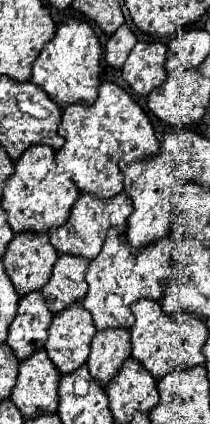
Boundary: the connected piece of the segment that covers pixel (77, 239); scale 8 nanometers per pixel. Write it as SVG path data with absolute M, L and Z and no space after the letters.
M126 191L118 193L112 199L102 199L96 195L82 193L78 201L74 203L68 221L48 231L50 243L58 249L58 253L72 253L72 255L80 255L86 259L94 259L100 253L100 247L104 245L104 239L110 227L120 227L120 231L126 231L126 219L130 213L132 213L132 203Z

